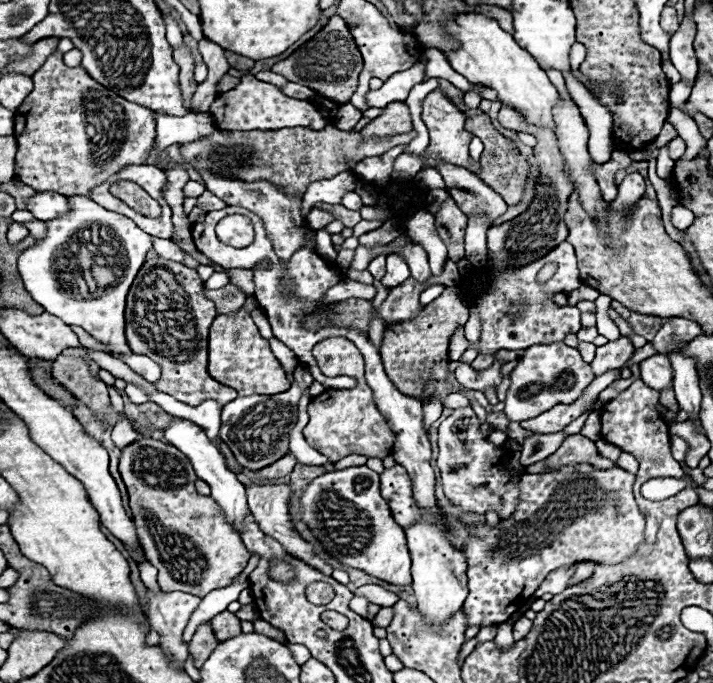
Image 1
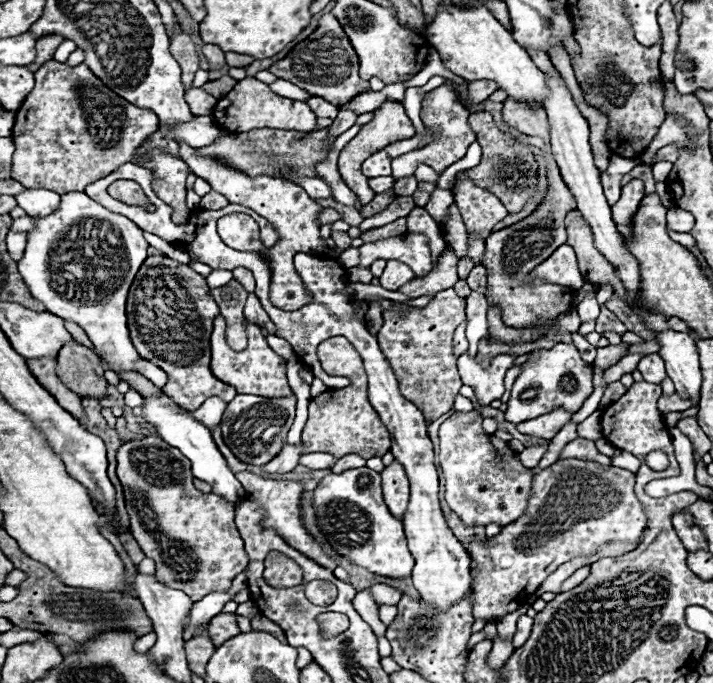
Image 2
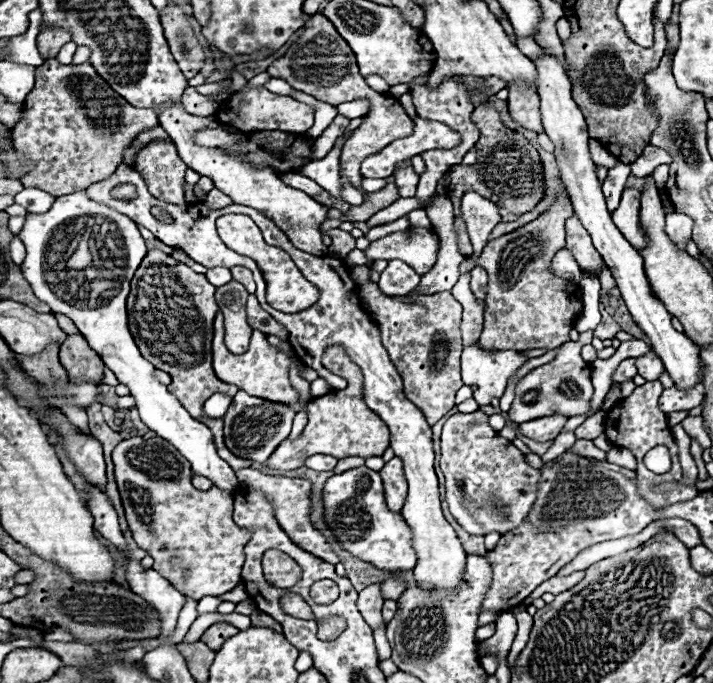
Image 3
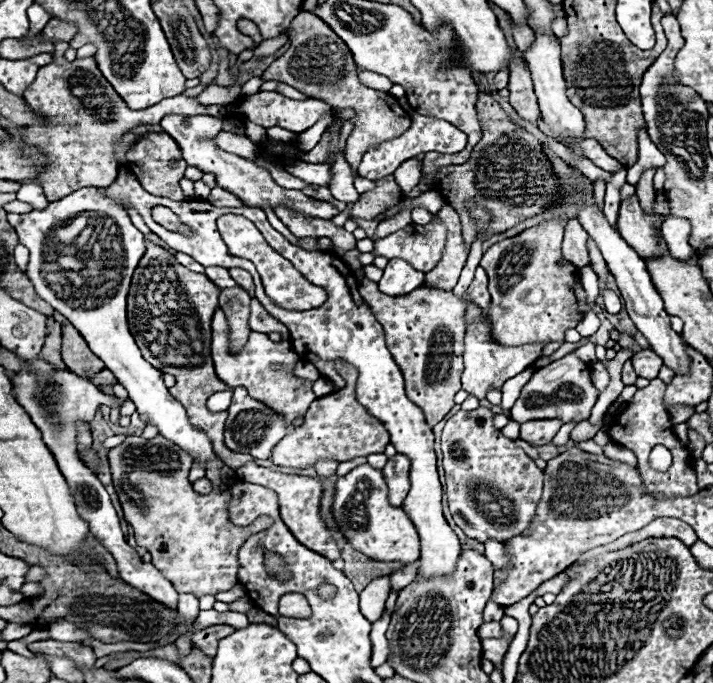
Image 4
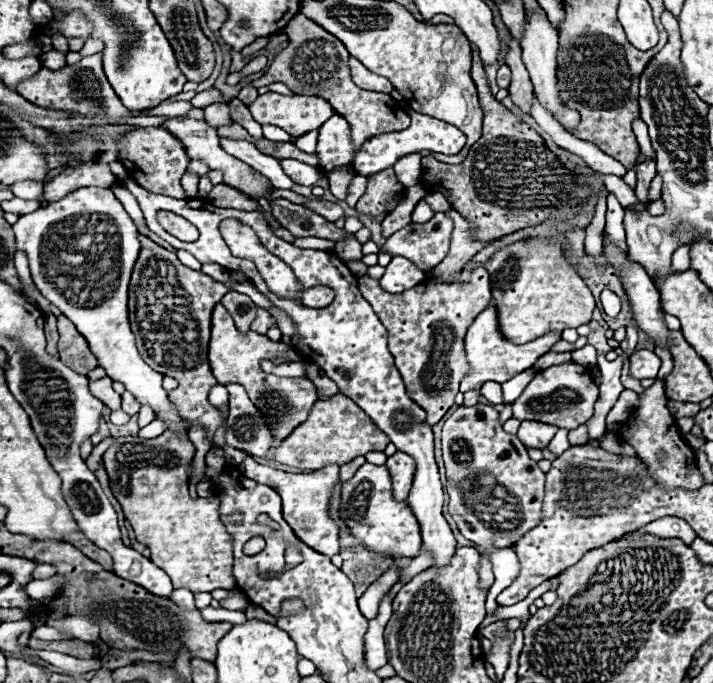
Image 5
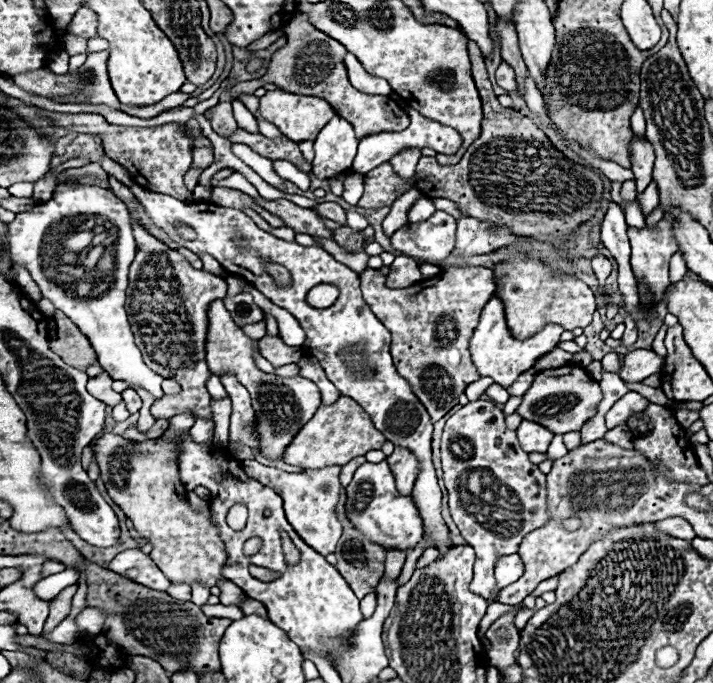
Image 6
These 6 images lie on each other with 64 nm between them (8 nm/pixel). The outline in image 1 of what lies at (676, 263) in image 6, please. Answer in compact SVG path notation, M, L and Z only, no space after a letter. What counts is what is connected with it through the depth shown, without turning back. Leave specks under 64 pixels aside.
M674 206L672 210L672 224L678 230L686 230L694 222L694 214L684 206Z

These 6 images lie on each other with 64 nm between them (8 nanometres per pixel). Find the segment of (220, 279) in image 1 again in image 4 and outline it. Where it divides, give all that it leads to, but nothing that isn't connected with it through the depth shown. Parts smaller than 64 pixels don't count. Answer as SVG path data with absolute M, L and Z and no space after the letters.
M212 266L212 268L206 268L206 276L220 288L236 288L238 284L230 278L228 270L220 268L220 266Z

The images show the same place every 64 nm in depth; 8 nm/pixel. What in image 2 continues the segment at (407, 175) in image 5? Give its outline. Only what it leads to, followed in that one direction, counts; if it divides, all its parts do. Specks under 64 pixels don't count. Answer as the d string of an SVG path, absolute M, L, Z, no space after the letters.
M404 176L394 182L396 196L412 196L416 190L416 176Z

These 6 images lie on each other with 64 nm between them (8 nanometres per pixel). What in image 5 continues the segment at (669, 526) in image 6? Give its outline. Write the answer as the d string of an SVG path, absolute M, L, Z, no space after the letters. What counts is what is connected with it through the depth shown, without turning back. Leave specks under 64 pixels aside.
M670 516L654 520L652 524L646 526L646 532L666 538L680 538L684 540L684 544L692 544L692 540L696 538L696 532L682 518L670 518Z

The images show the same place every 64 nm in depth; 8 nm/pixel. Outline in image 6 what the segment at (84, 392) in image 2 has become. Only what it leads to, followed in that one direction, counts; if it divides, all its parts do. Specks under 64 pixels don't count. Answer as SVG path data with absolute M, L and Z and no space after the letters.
M60 310L56 312L56 322L58 322L58 332L60 338L50 344L50 348L70 366L78 370L86 370L90 364L96 362L96 354L92 352L92 346L88 338L78 330L78 326L64 316Z

